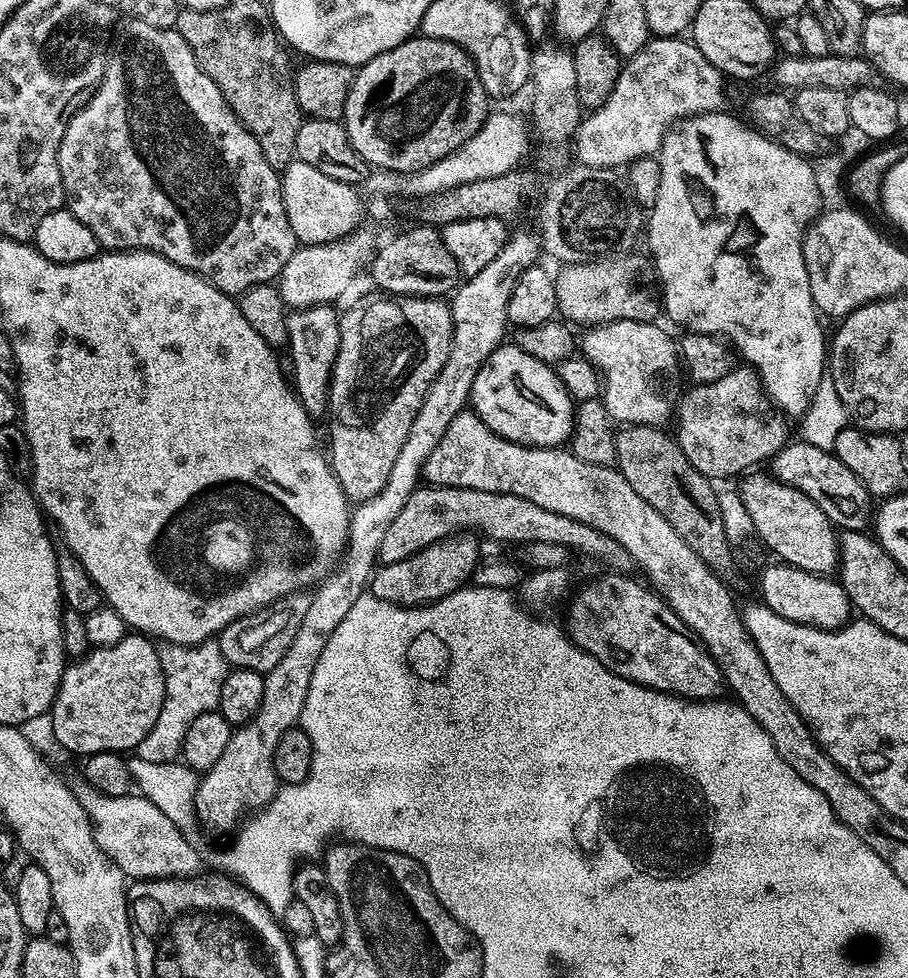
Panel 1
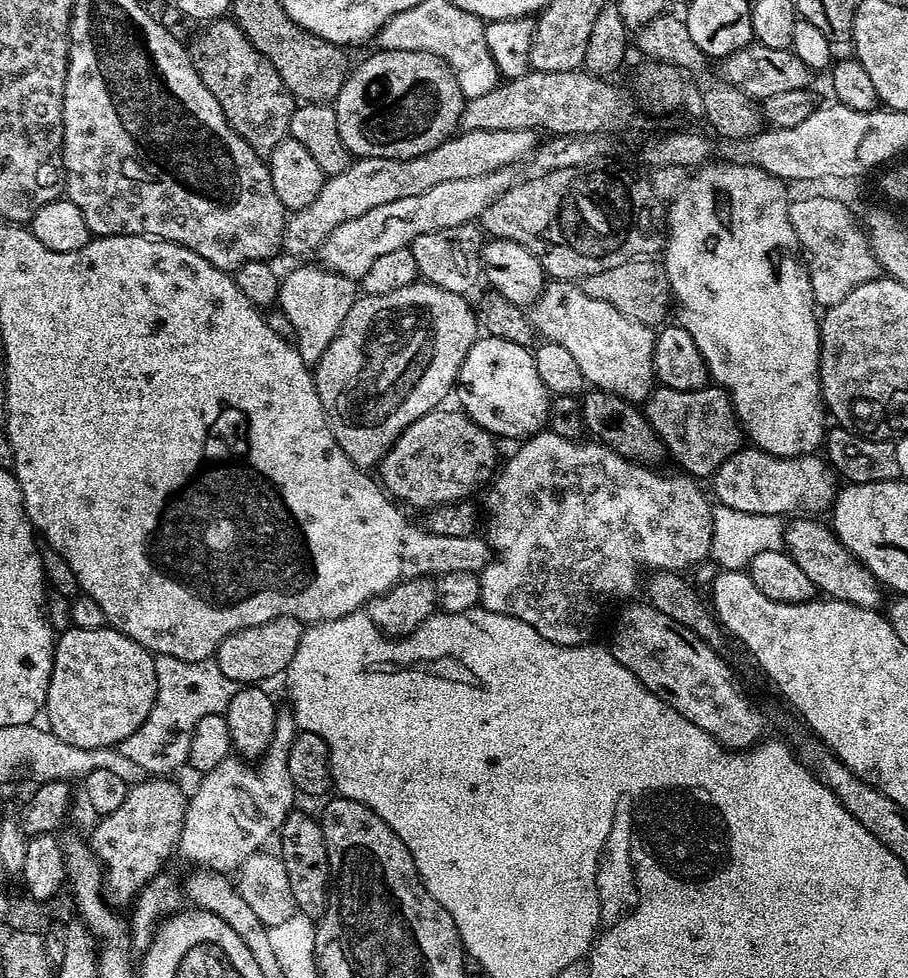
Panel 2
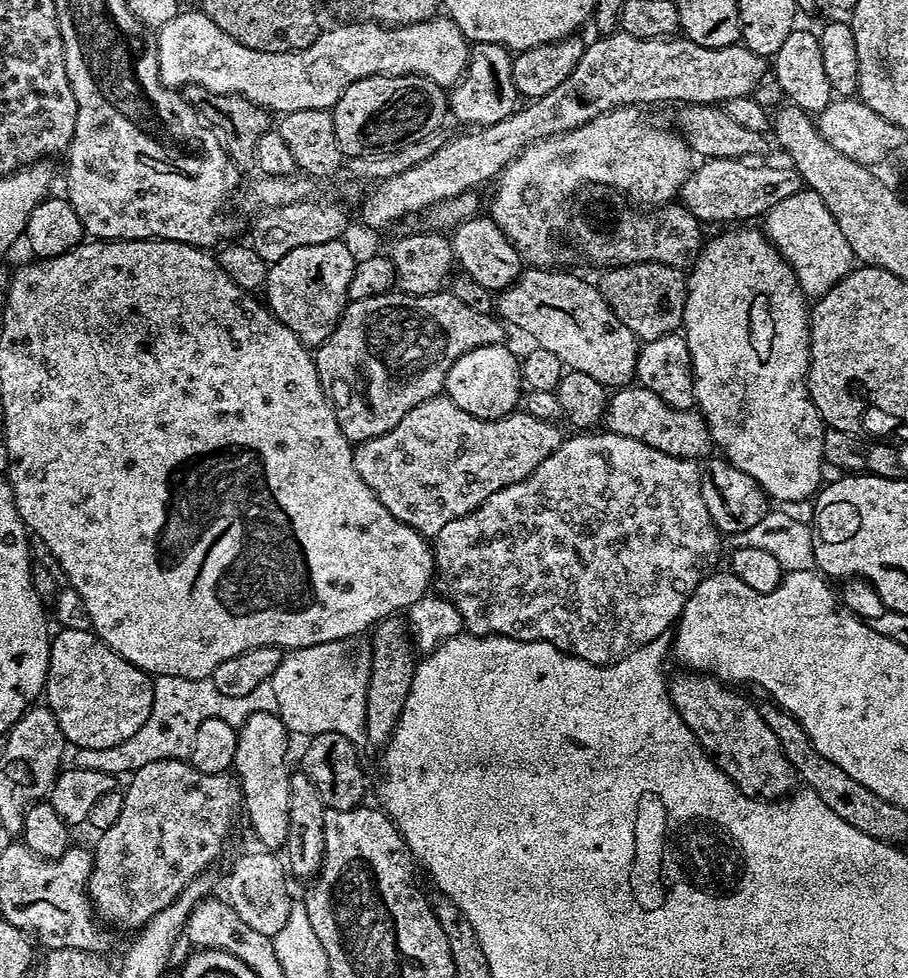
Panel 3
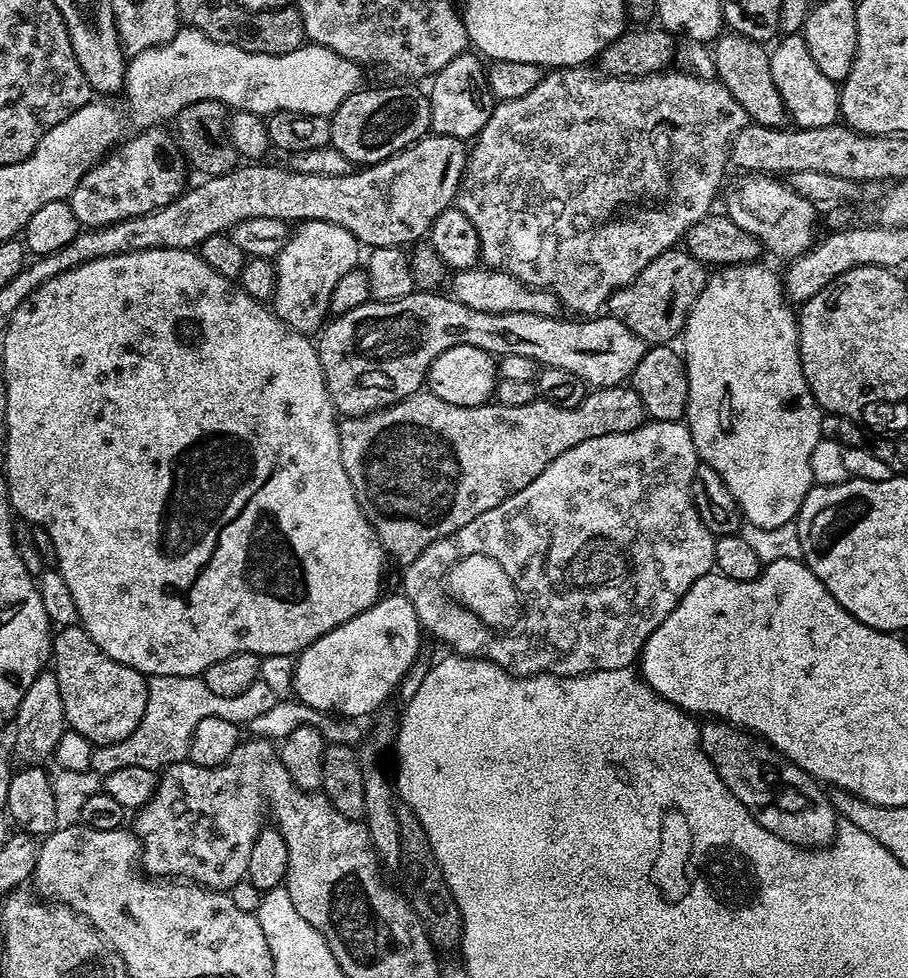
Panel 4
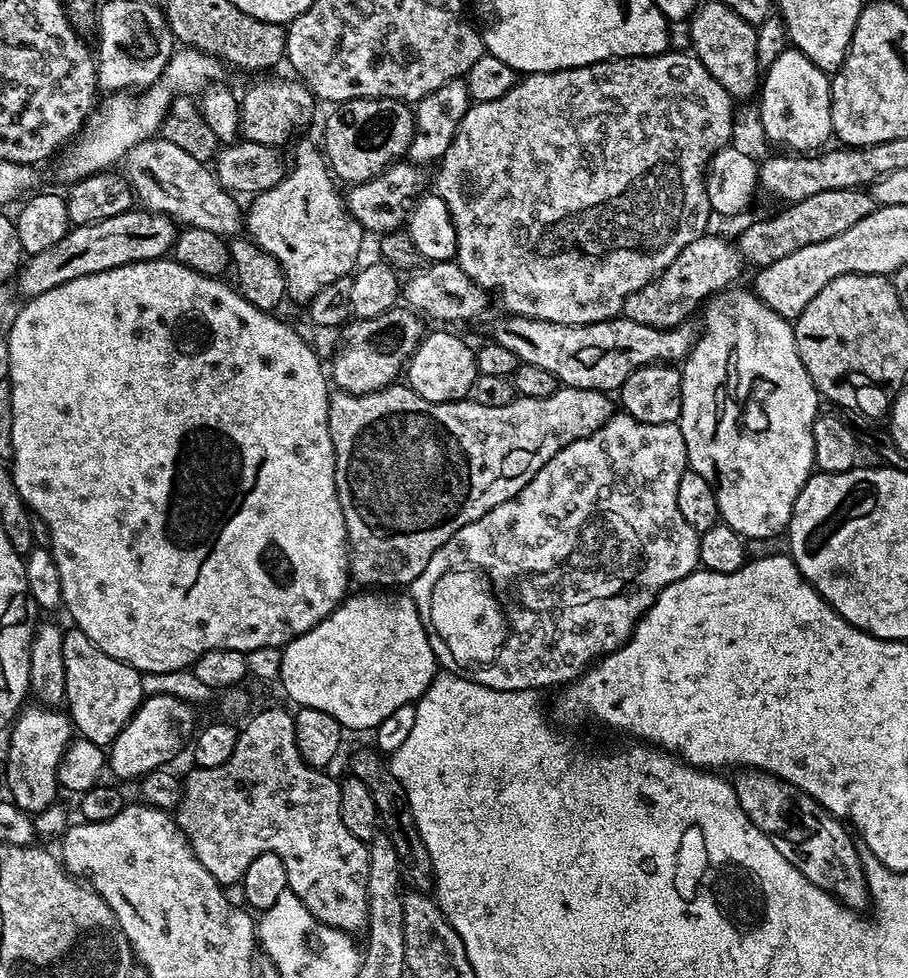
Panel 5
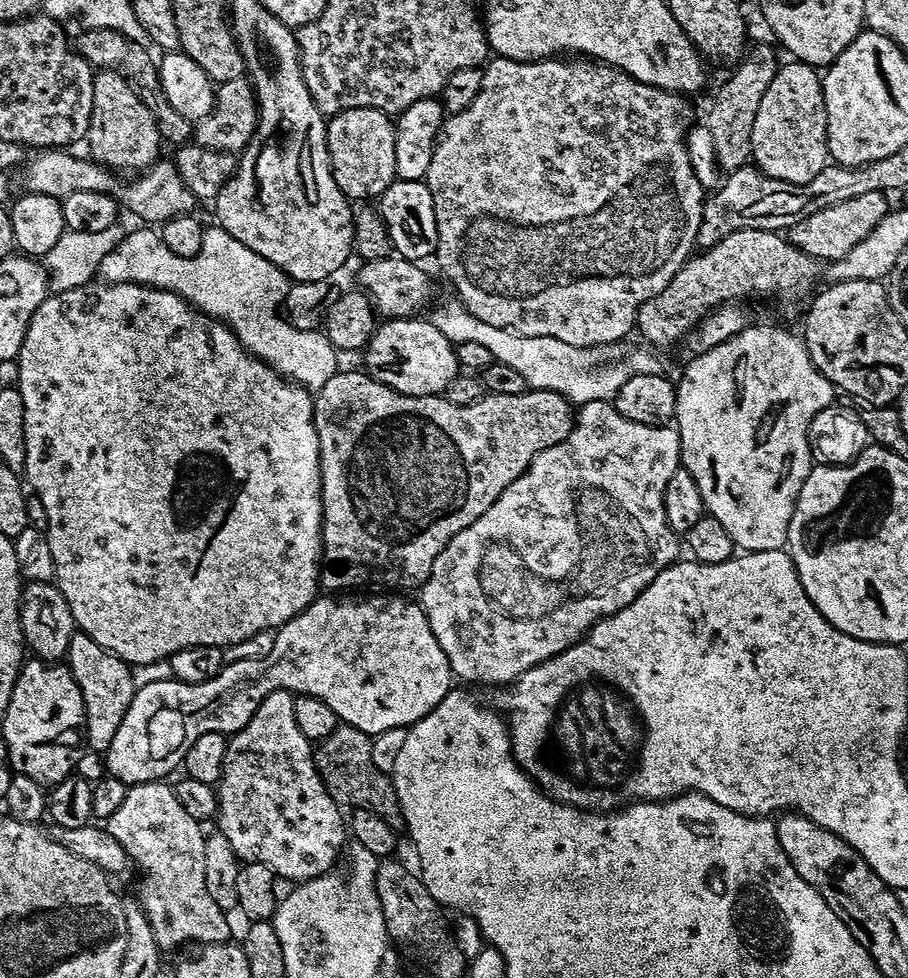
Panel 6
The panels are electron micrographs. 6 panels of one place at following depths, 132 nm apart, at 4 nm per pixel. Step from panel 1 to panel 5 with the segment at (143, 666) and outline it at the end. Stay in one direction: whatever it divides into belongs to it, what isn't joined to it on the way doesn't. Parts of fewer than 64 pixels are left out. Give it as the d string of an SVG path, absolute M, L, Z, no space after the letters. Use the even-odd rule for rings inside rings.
M75 626L69 627L62 642L62 659L66 662L66 711L75 731L85 740L101 746L111 745L116 735L130 722L132 715L140 709L140 703L146 699L142 686L142 673L121 660L110 658L86 634Z

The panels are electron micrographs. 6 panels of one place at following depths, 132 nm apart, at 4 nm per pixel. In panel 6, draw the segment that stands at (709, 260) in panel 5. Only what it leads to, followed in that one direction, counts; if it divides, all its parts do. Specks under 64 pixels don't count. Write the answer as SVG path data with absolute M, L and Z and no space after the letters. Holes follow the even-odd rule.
M736 228L734 234L726 234L714 246L689 256L678 274L666 282L662 294L654 294L654 298L642 302L635 331L641 332L652 344L676 344L679 340L681 343L701 318L719 304L740 302L748 298L744 296L756 296L759 292L780 300L807 297L813 291L816 268L818 261L795 248L787 235L757 228Z

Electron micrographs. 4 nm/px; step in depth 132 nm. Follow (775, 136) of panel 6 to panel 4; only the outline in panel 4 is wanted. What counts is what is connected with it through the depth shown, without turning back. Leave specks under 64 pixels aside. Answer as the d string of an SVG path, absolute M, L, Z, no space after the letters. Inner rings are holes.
M803 35L784 36L776 46L770 52L770 74L774 74L774 86L778 86L778 94L782 94L791 123L797 128L821 128L837 123L841 119L837 81L826 78L826 74L818 70Z

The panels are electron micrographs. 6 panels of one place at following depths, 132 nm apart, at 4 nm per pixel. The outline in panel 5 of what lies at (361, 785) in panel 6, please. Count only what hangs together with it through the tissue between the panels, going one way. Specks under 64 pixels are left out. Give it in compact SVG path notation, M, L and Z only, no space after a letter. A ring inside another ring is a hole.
M369 748L353 754L351 775L366 782L366 790L370 790L370 795L374 797L379 823L390 838L390 842L394 842L394 850L398 854L401 881L417 893L427 893L434 884L430 850L426 850L426 842L422 842L422 834L418 834L418 822L414 822L414 814L410 810L410 802L406 798L406 790L402 786L402 782L398 782L398 778L394 778L389 761L379 751Z

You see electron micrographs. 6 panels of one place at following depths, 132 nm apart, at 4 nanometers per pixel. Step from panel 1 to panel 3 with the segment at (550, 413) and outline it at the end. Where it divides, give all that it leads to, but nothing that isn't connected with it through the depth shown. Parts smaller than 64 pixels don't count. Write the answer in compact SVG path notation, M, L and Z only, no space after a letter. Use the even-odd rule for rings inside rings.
M491 344L462 354L444 375L444 392L466 414L483 420L501 420L517 411L522 400L520 360L504 344Z

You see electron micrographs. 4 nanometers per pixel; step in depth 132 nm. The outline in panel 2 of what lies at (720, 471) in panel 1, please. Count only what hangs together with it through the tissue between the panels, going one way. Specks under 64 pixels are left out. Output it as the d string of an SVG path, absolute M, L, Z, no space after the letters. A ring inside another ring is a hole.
M660 386L648 397L642 408L650 426L664 444L665 453L681 464L693 478L711 478L724 462L742 447L742 428L732 410L728 393L719 386L702 390L670 390Z

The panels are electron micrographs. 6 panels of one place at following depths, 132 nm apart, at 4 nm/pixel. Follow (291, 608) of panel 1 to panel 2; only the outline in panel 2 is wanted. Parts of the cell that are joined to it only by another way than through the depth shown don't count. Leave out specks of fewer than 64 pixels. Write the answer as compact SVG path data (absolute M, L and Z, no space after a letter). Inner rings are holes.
M280 617L245 632L235 632L220 643L214 662L226 678L230 678L237 686L260 686L263 680L272 680L276 675L287 673L292 664L294 654L300 645L302 625L299 620Z

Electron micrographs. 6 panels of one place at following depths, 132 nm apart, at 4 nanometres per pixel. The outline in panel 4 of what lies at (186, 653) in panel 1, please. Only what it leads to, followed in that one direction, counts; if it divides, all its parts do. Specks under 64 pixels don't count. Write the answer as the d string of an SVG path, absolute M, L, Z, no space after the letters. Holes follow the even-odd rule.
M149 676L147 681L146 714L142 714L142 722L138 722L138 726L122 742L106 744L93 751L90 768L102 778L114 770L122 770L122 766L146 766L163 770L170 764L183 764L188 760L194 726L198 726L202 718L217 716L226 718L226 722L247 726L251 720L266 715L278 704L278 697L271 684L262 678L254 681L250 690L234 698L222 698L214 694L214 690L210 690L210 686L206 686L200 676Z

